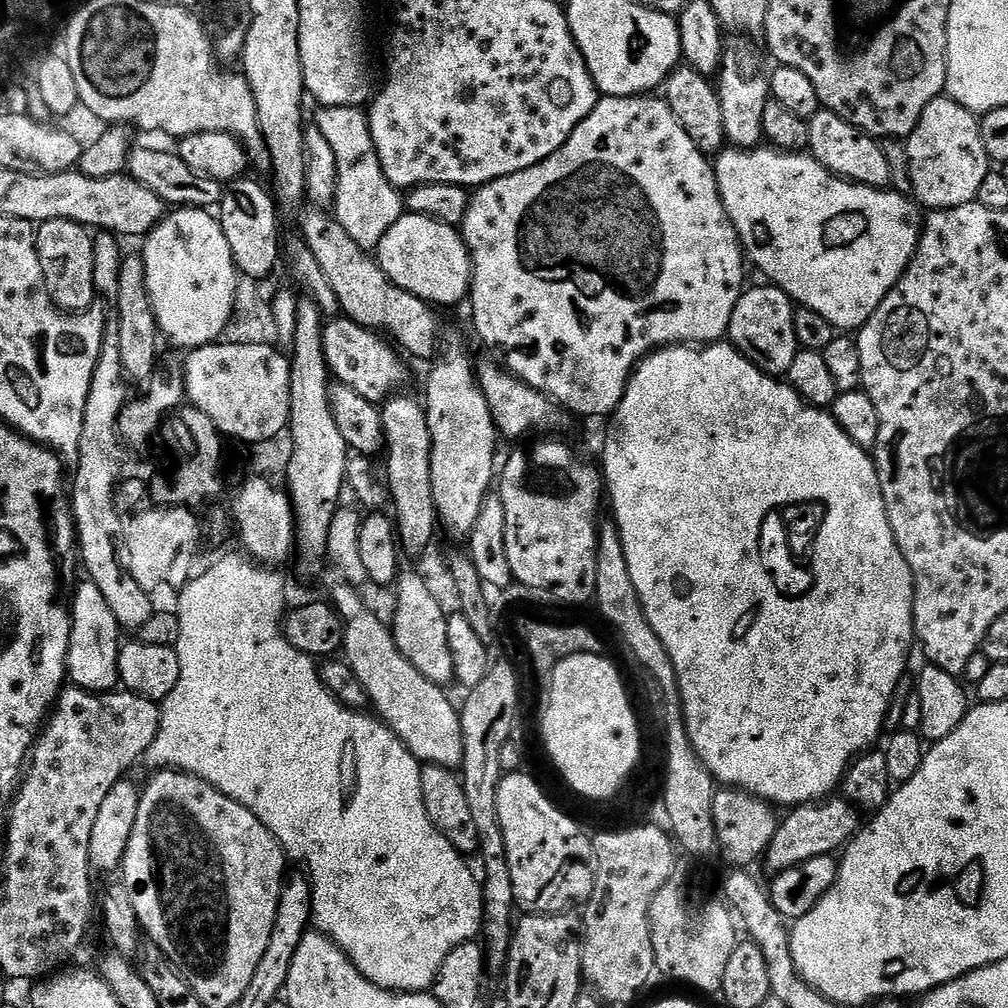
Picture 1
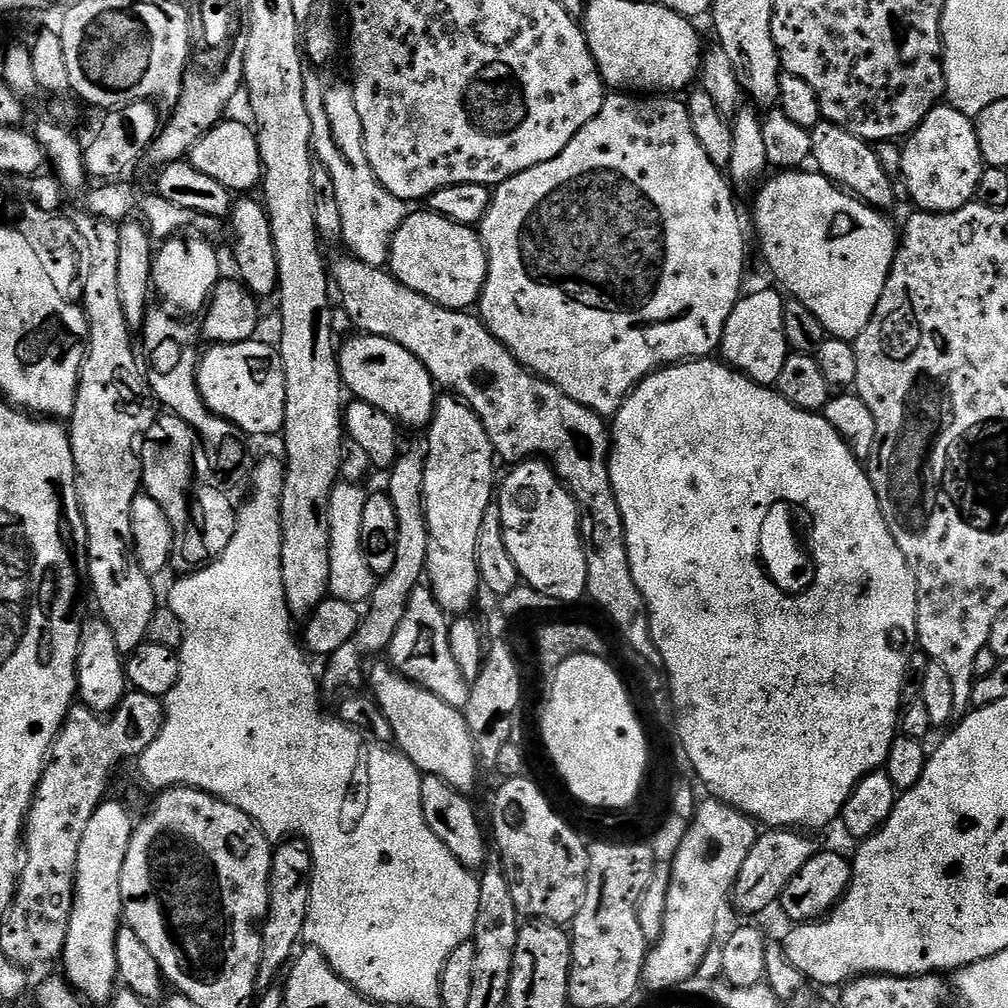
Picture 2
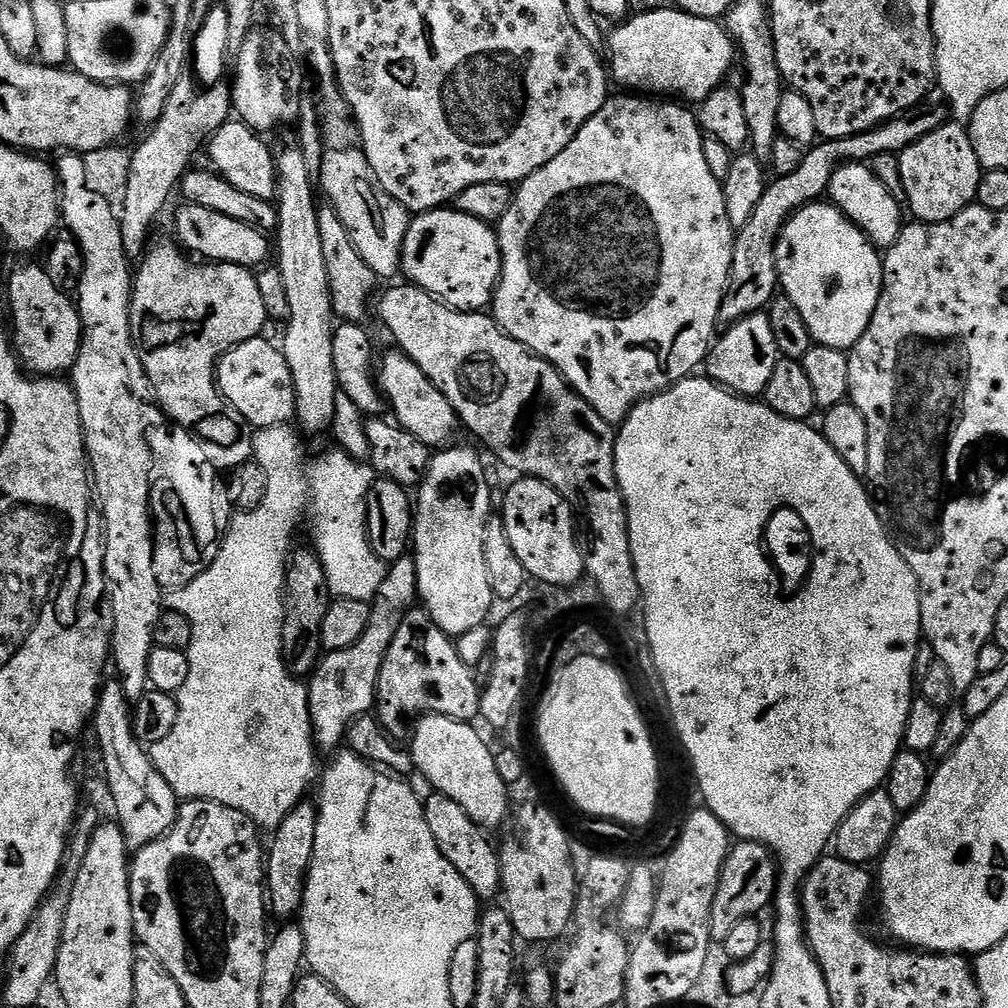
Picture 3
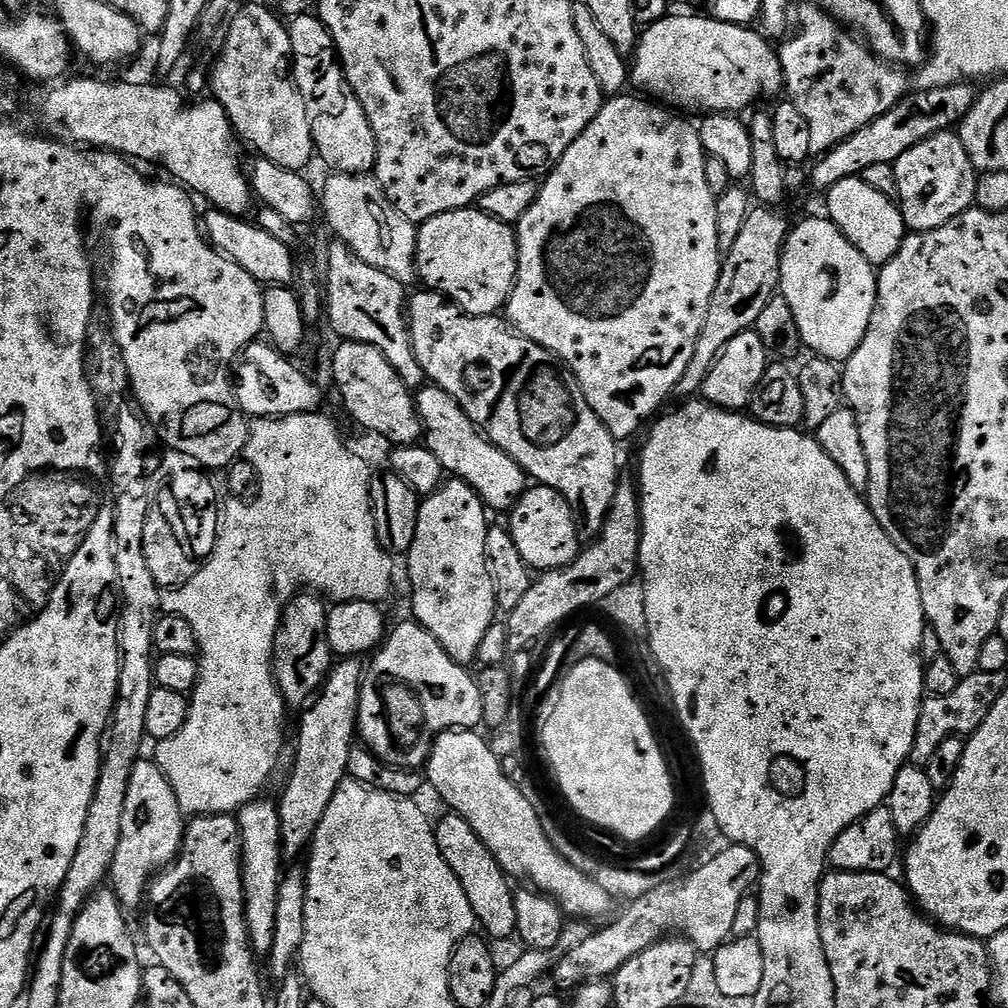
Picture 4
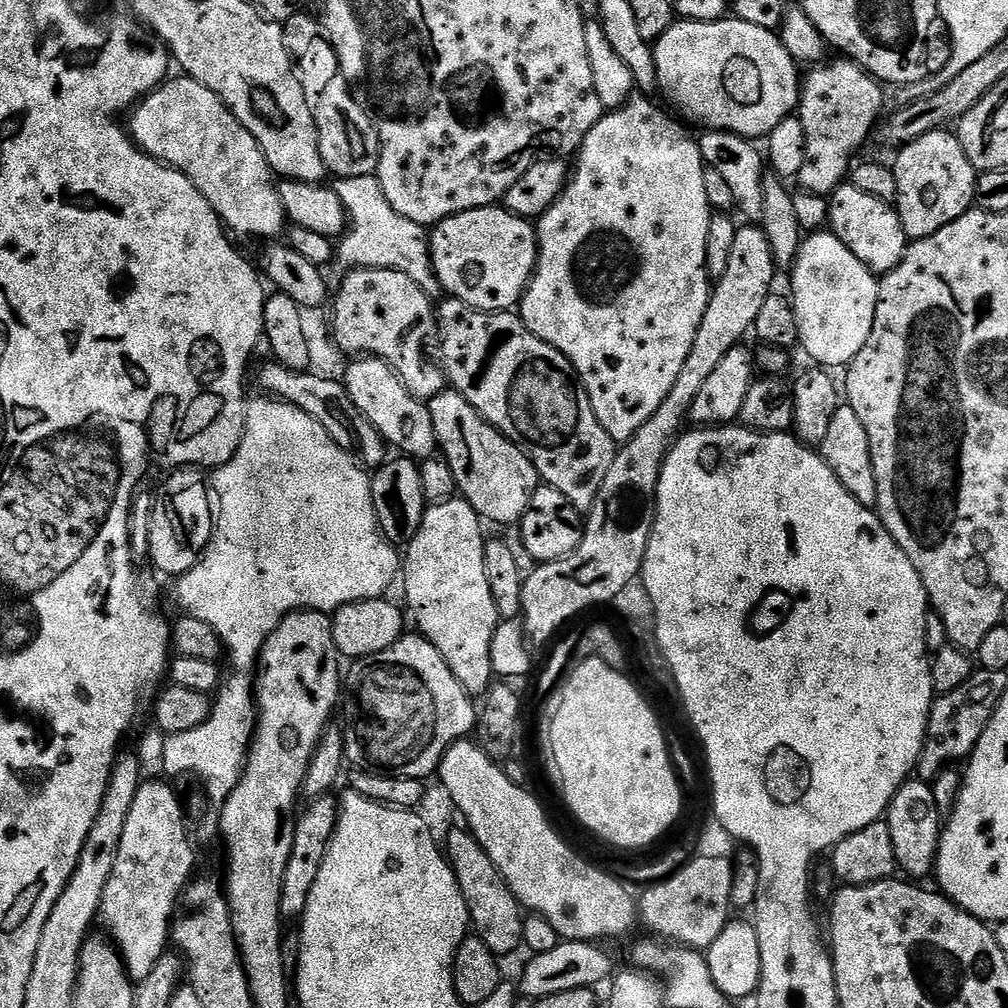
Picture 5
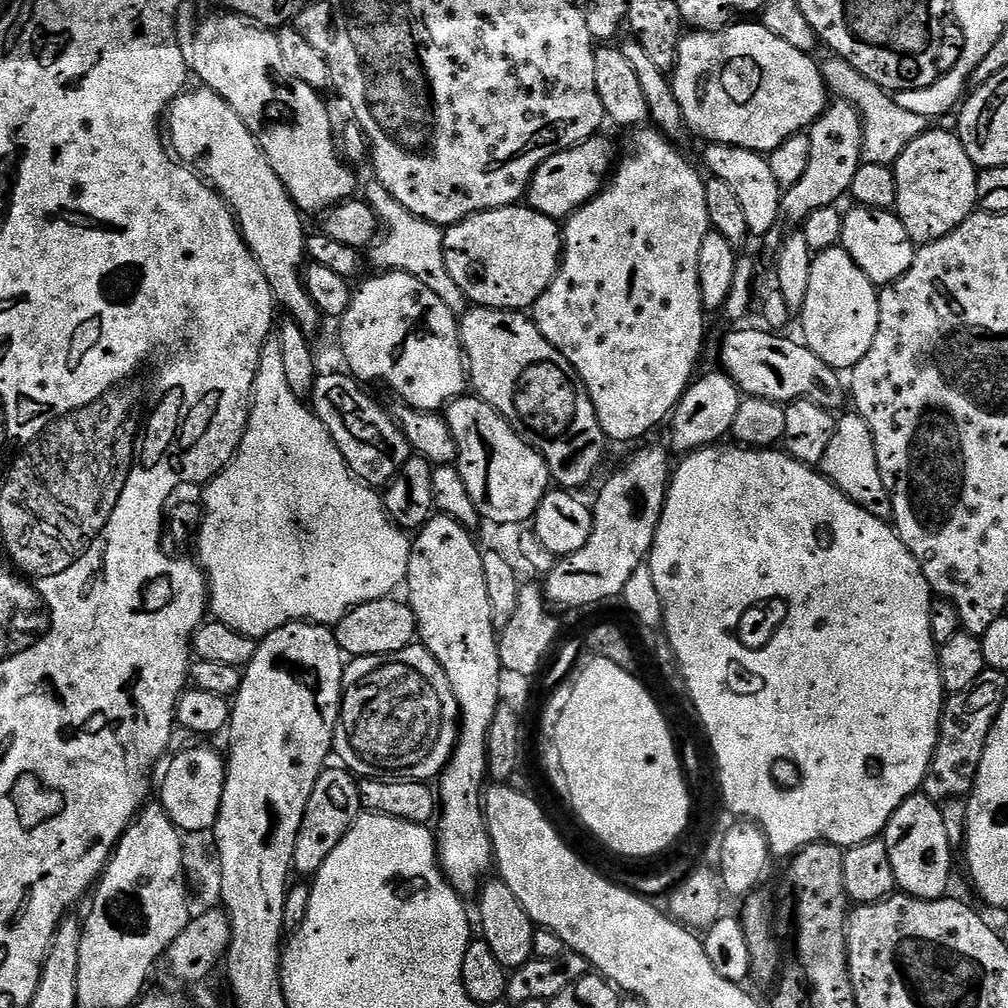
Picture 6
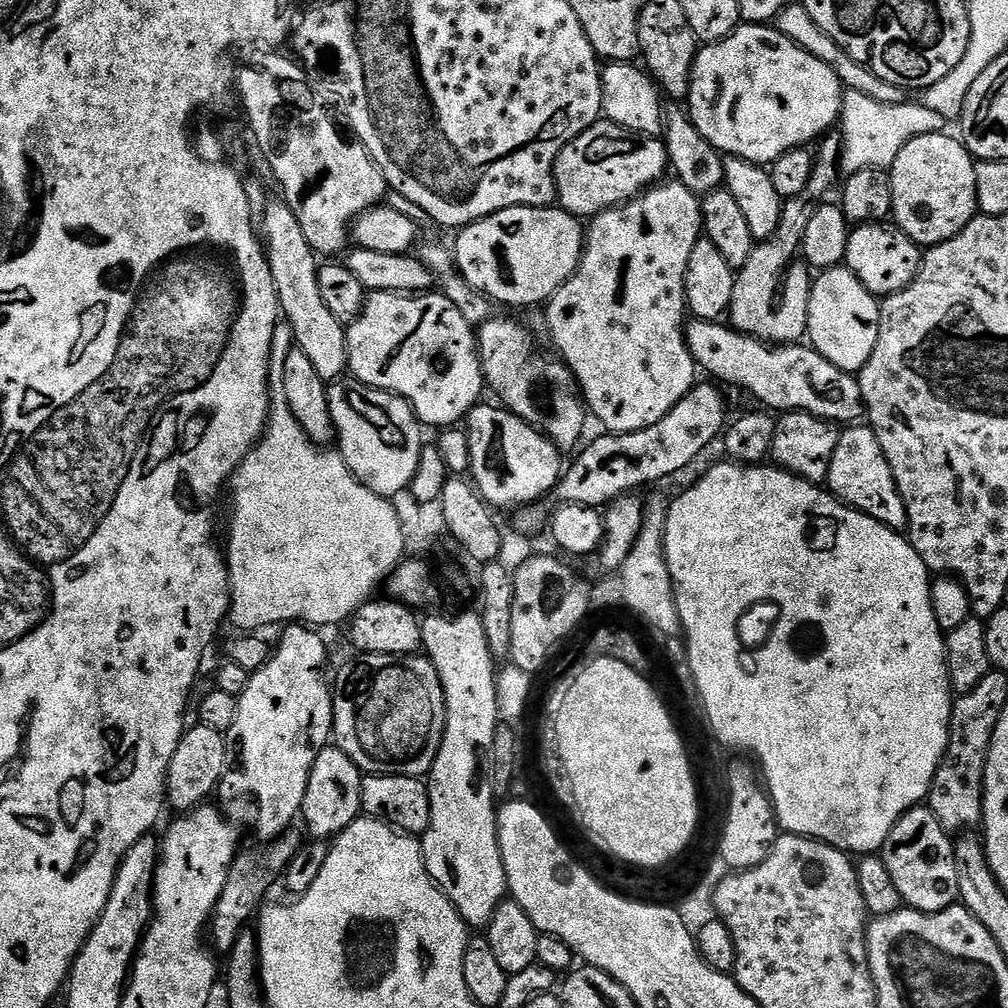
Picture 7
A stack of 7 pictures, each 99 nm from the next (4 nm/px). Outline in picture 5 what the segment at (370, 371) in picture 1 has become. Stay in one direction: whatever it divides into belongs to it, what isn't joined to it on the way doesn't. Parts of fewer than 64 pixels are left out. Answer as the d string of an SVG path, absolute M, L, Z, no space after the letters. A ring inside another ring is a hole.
M440 392L427 401L427 406L433 419L439 451L448 461L450 470L454 470L459 495L468 501L481 521L519 525L530 506L530 498L542 484L530 458L517 444L486 423L460 392Z

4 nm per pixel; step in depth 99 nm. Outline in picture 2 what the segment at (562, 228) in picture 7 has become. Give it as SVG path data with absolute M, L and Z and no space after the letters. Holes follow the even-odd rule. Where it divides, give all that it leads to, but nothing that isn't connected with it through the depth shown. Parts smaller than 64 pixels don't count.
M421 210L413 216L412 213L405 215L402 226L394 234L390 271L407 288L430 298L430 302L443 308L468 310L479 301L484 292L484 283L488 277L488 250L475 227L450 222L450 218L442 218L433 212Z

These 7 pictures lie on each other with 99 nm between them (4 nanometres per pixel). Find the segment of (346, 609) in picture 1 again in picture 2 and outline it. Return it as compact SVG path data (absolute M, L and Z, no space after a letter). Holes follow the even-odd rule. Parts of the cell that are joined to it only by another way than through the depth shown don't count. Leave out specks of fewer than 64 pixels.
M391 663L371 665L366 676L367 687L379 704L390 730L394 730L394 744L404 757L424 776L437 776L460 792L471 793L476 784L478 761L476 747L464 720L463 711L451 708L445 700L430 694L425 688L401 676Z

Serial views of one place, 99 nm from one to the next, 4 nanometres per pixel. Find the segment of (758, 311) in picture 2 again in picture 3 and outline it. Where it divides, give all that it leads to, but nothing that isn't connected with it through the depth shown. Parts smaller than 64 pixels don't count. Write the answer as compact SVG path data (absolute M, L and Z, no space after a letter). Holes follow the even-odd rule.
M756 312L731 325L725 332L728 333L725 336L723 333L708 349L708 358L702 365L703 371L708 371L705 372L707 379L735 392L737 396L763 397L776 364L782 359L778 342L774 340L774 330L770 330L770 318L764 312Z

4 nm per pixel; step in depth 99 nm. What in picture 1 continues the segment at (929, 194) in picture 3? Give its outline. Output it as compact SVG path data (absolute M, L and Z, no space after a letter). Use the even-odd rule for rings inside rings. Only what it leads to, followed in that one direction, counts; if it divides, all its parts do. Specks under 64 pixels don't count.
M947 95L939 96L930 102L930 106L926 106L926 110L922 110L918 126L906 138L906 147L910 162L911 195L925 209L957 208L975 201L982 178L986 178L990 171L977 113L966 110Z

